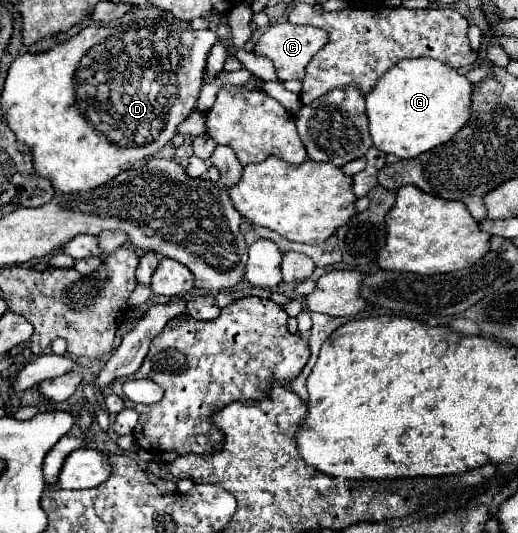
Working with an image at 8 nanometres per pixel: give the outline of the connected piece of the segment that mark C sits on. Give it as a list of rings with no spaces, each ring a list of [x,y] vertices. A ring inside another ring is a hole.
[[[289,21],[285,23],[275,23],[271,27],[267,27],[267,31],[257,39],[253,53],[257,57],[267,57],[273,61],[275,71],[279,81],[287,81],[287,79],[297,79],[301,81],[305,75],[305,67],[307,63],[313,59],[313,55],[329,41],[327,33],[323,29],[317,27],[301,27],[301,25],[291,25]]]

